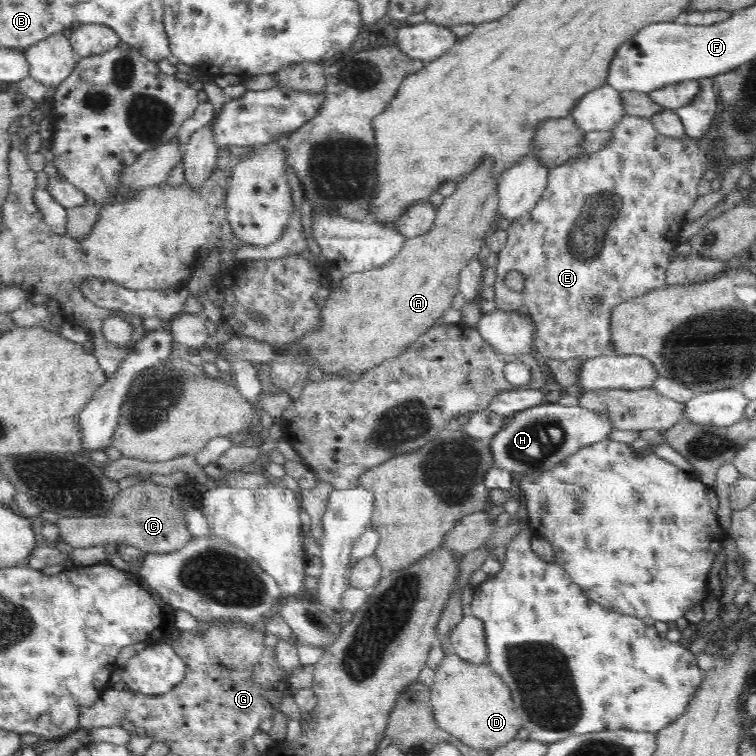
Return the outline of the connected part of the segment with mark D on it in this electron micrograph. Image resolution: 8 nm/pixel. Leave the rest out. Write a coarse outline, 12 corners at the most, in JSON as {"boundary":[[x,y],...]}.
{"boundary":[[446,655],[430,698],[437,725],[474,749],[522,721],[490,667]]}

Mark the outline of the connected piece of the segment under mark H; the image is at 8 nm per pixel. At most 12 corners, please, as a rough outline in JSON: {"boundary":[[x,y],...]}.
{"boundary":[[542,403],[489,440],[496,466],[552,470],[605,440],[611,419]]}

